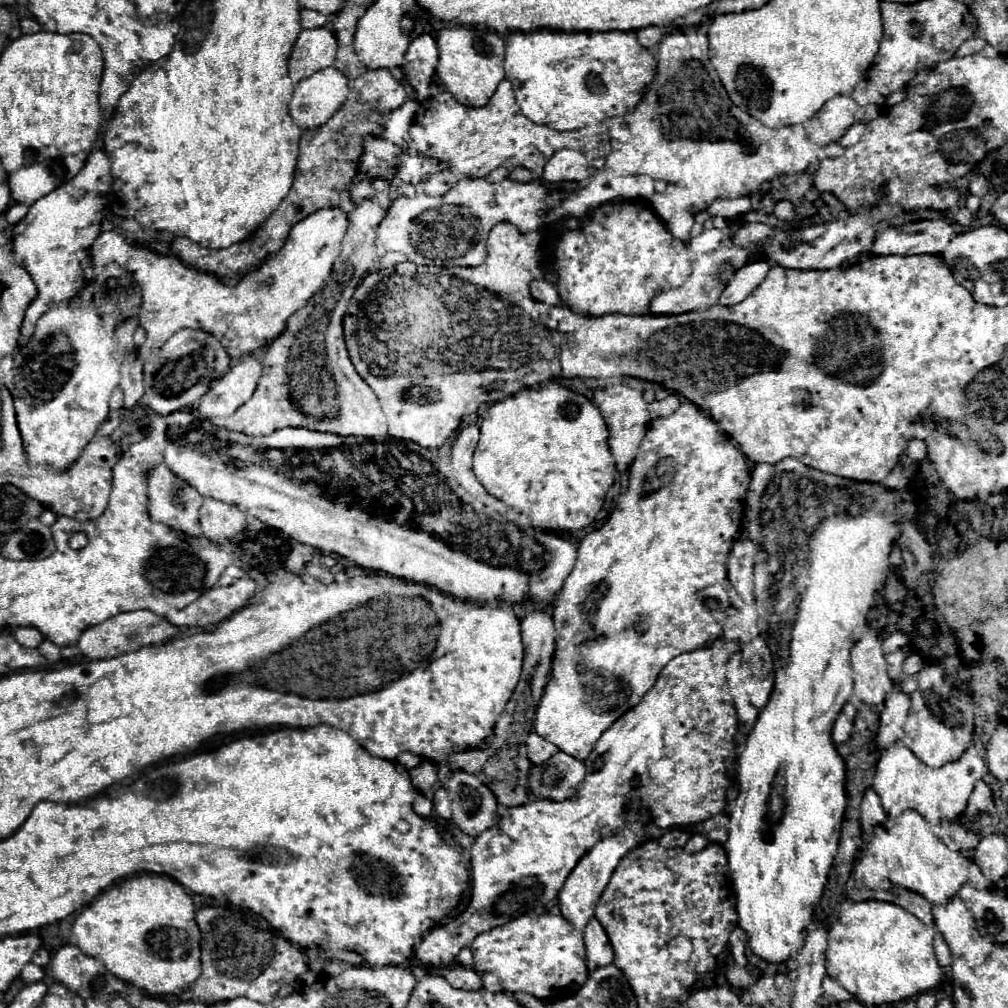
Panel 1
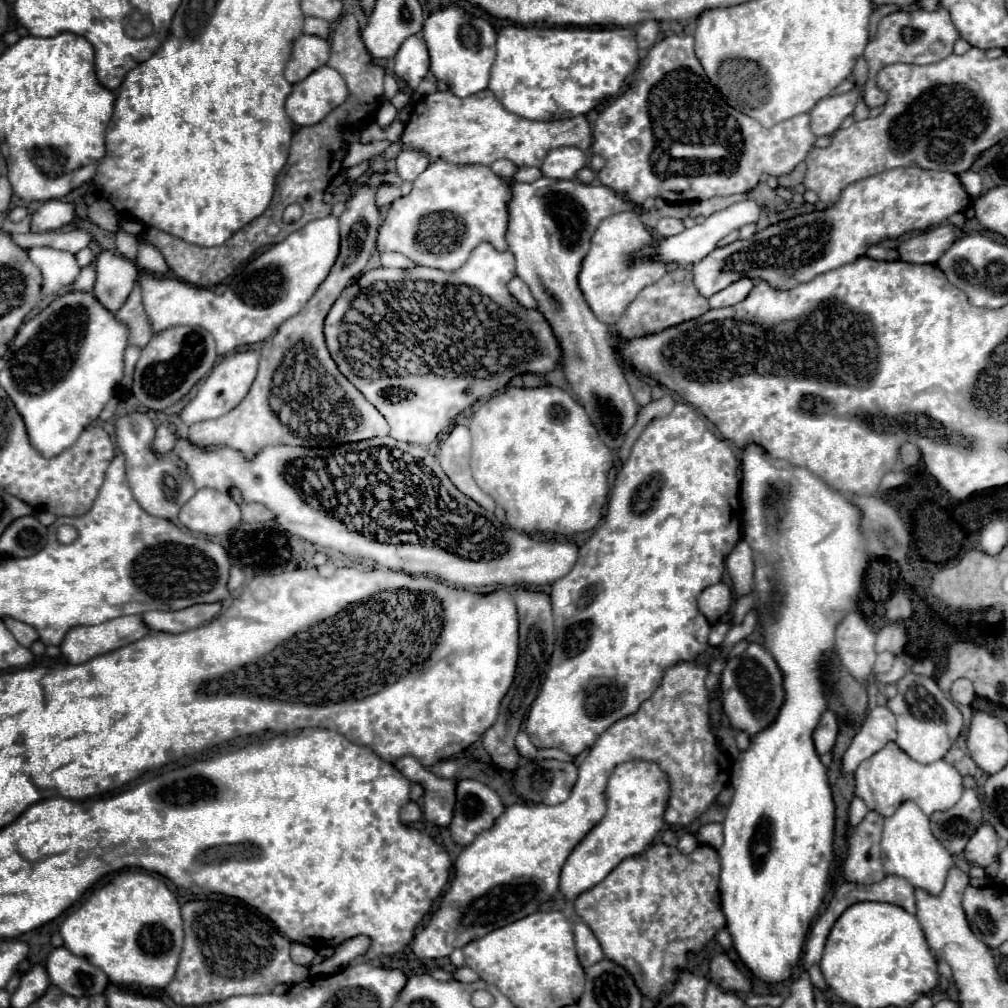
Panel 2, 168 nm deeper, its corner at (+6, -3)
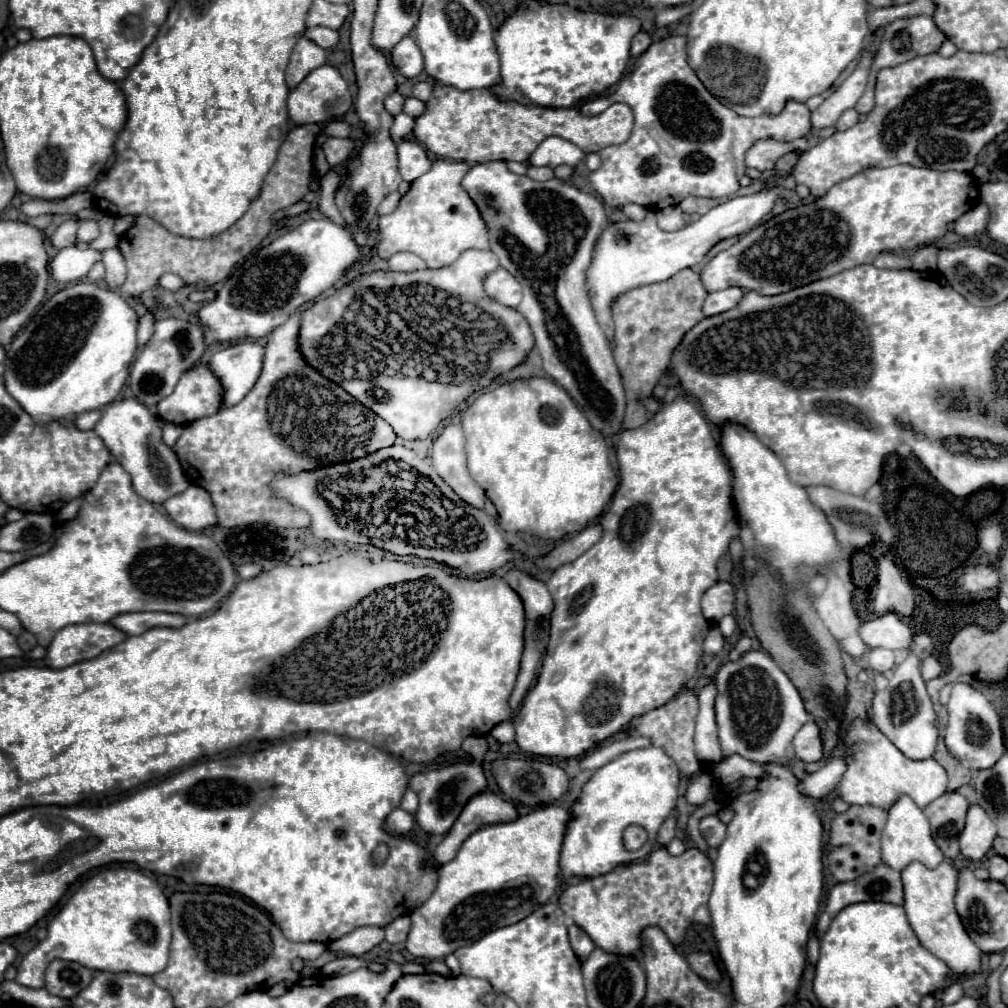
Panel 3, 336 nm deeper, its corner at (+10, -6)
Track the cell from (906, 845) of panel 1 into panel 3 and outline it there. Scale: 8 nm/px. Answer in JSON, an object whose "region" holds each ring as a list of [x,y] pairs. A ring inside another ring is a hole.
{"region":[[[907,795],[901,797],[889,809],[889,819],[885,823],[885,831],[881,833],[881,857],[883,857],[883,863],[889,865],[889,867],[893,867],[895,871],[903,871],[913,861],[919,861],[925,867],[933,869],[933,867],[937,867],[945,859],[943,853],[941,853],[941,849],[935,845],[935,841],[931,837],[927,817],[913,803],[913,799],[909,799]]]}

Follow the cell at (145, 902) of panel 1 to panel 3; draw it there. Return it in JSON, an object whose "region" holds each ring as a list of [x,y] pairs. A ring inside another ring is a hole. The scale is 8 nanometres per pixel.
{"region":[[[105,869],[89,877],[79,891],[65,903],[65,907],[53,917],[47,927],[47,939],[41,941],[33,951],[29,951],[19,969],[15,981],[19,985],[39,989],[44,986],[44,973],[53,959],[73,959],[91,971],[117,971],[117,973],[137,973],[153,977],[167,967],[169,945],[171,945],[171,911],[169,901],[161,887],[137,869]]]}

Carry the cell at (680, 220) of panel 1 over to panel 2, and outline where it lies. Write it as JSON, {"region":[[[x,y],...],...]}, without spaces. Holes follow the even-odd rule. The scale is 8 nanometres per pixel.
{"region":[[[665,216],[665,218],[661,218],[657,222],[657,226],[653,228],[653,234],[657,234],[657,236],[673,236],[673,234],[683,232],[683,230],[685,230],[685,226],[683,226],[683,222],[679,218]]]}

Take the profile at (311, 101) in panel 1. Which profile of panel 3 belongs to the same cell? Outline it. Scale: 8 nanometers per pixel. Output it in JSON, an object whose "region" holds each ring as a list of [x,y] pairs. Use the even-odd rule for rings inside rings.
{"region":[[[323,65],[317,67],[315,71],[311,71],[295,89],[291,89],[289,99],[287,99],[287,111],[293,123],[297,125],[305,125],[305,123],[327,123],[329,119],[339,119],[343,117],[349,109],[351,109],[351,93],[347,87],[347,81],[341,77],[341,73],[331,67],[331,65]]]}

